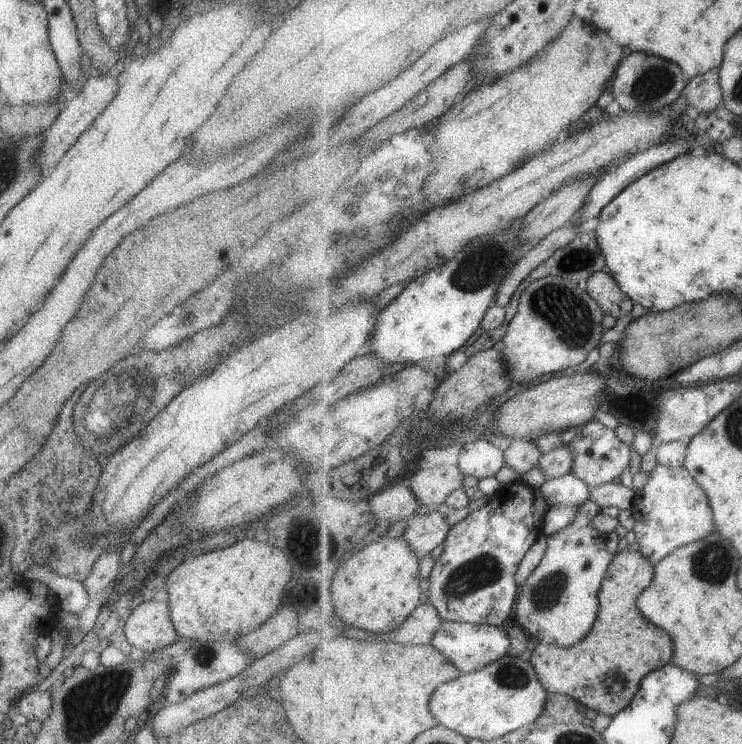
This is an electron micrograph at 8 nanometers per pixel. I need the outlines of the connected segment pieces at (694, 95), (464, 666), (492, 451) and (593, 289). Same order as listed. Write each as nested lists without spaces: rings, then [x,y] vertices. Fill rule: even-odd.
[[[720,67],[698,74],[688,81],[683,94],[687,95],[692,113],[705,115],[724,100],[724,90],[720,80]]]
[[[445,621],[436,632],[431,644],[435,645],[455,666],[463,673],[472,673],[492,662],[498,661],[510,654],[512,642],[504,626],[494,627],[493,625],[474,625],[473,623],[458,623]]]
[[[487,439],[465,443],[459,450],[459,468],[467,476],[476,479],[492,477],[505,465],[504,446],[493,444]]]
[[[607,270],[597,271],[587,280],[586,289],[602,306],[604,314],[621,318],[629,314],[635,306],[634,300],[619,286],[619,283]]]

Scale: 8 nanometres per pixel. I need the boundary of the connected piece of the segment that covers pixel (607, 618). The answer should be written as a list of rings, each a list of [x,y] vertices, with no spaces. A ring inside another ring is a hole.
[[[625,548],[617,552],[602,584],[599,622],[595,622],[595,630],[589,634],[589,638],[585,638],[583,642],[579,642],[579,646],[573,646],[573,648],[561,648],[557,644],[535,642],[527,656],[538,670],[539,678],[549,694],[561,693],[572,696],[597,713],[614,717],[631,704],[642,680],[649,673],[673,663],[676,646],[672,634],[649,622],[638,607],[638,598],[651,586],[655,574],[655,565],[639,551]]]

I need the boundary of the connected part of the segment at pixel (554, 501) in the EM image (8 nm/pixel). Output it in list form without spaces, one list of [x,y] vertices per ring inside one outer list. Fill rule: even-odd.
[[[572,472],[547,479],[539,488],[551,507],[580,507],[590,499],[590,486]]]

